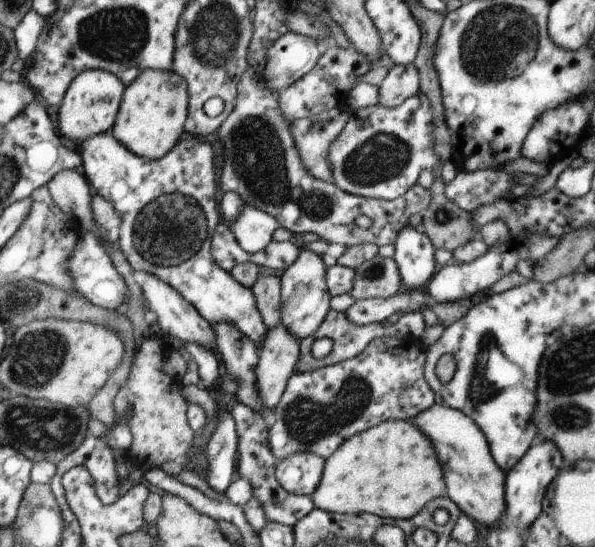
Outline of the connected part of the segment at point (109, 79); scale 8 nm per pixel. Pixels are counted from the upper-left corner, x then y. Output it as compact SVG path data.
M102 69L86 70L70 85L59 107L59 131L76 144L112 130L117 121L127 86L118 76Z

